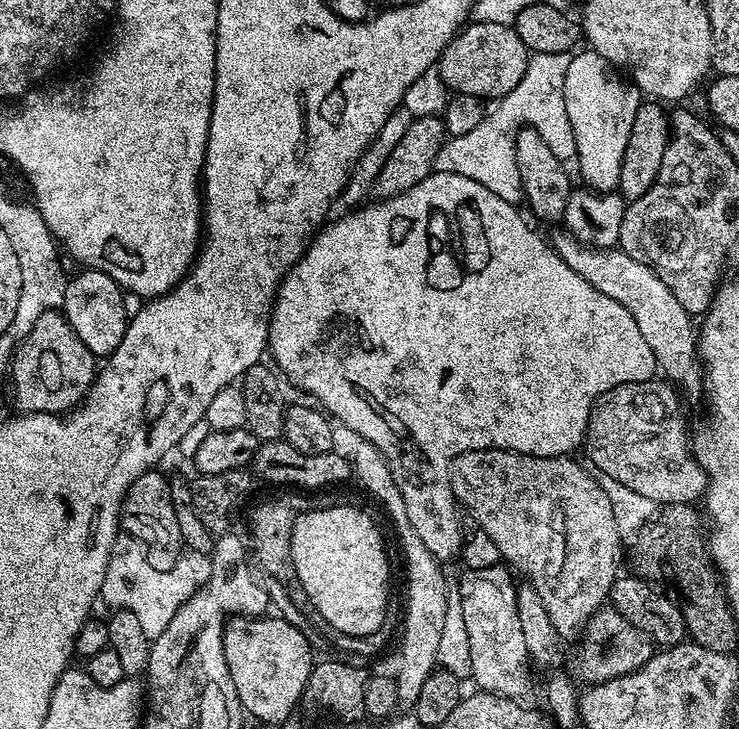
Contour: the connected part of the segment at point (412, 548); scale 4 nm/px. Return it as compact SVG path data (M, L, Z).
M355 441L354 454L350 459L356 480L372 494L388 512L400 538L402 552L406 556L406 578L408 580L408 594L406 596L406 612L404 614L404 628L402 630L402 646L398 660L398 674L394 679L398 686L400 702L413 704L416 702L422 686L428 676L437 667L440 636L444 628L448 603L448 586L441 570L441 563L423 545L419 532L413 528L412 518L406 511L404 493L398 488L396 477L389 468L384 455L376 446L368 441Z

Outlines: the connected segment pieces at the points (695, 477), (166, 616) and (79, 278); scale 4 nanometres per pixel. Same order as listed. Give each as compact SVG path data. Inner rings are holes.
M653 378L642 383L623 383L600 396L595 409L589 413L584 447L595 471L600 470L603 477L613 479L636 494L645 496L656 506L693 505L703 497L708 486L708 476L691 454L690 428L684 422L677 389L671 383L659 380Z
M121 534L116 537L116 544L112 547L112 557L110 558L110 562L106 566L106 574L104 575L104 581L102 582L102 586L100 587L100 595L99 599L101 601L105 600L106 603L109 604L109 609L112 610L123 610L129 612L130 614L136 615L138 617L138 622L142 626L142 630L146 630L146 634L148 635L148 639L155 642L158 637L164 635L164 631L166 630L166 626L170 626L170 622L174 622L174 616L178 614L182 610L182 606L188 603L188 600L191 596L195 596L198 591L198 583L196 584L196 572L191 568L190 565L184 564L185 562L176 562L171 566L164 566L168 568L155 568L154 565L148 561L149 553L146 551L145 545L141 544L139 540L133 540L131 536L127 534Z
M93 268L80 270L80 273L76 277L73 275L68 281L66 294L64 295L62 315L68 320L68 325L74 330L74 334L78 334L81 342L97 358L111 356L112 351L120 345L122 338L126 334L130 317L124 309L124 295L125 293L122 291L120 285L114 282L114 278L110 278L110 274L102 274Z

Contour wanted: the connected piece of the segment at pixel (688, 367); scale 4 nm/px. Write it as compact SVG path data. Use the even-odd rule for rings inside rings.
M560 230L556 237L551 237L551 247L560 255L562 262L574 270L586 282L590 282L602 294L614 298L626 310L630 311L641 331L643 338L650 345L659 371L679 389L696 396L703 393L703 367L699 359L699 341L696 324L674 297L673 292L652 268L634 258L630 258L620 249L595 249L579 244L567 231Z

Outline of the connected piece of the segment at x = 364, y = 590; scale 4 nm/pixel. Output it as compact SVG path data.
M332 504L329 508L312 508L309 512L300 512L294 522L294 534L290 538L290 554L294 558L294 570L298 570L298 582L302 582L302 590L306 590L306 598L310 598L312 612L326 622L330 622L333 633L340 636L369 636L381 631L385 626L384 615L388 612L388 556L384 553L384 540L380 537L380 528L372 521L368 512L355 508L352 504Z

